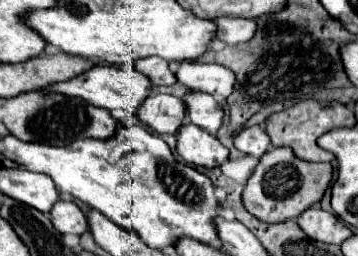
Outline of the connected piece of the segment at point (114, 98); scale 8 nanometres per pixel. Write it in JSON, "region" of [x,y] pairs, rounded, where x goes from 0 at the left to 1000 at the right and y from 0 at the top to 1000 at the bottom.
{"region":[[[265,258],[249,281],[232,281],[221,297],[209,297],[193,320],[165,320],[148,336],[131,336],[126,352],[142,359],[182,359],[187,375],[215,375],[243,391],[260,414],[277,422],[299,422],[299,430],[321,430],[338,422],[360,445],[388,438],[388,422],[399,414],[399,398],[427,367],[427,320],[411,313],[405,289],[383,281],[377,266],[327,266],[327,258]]]}

